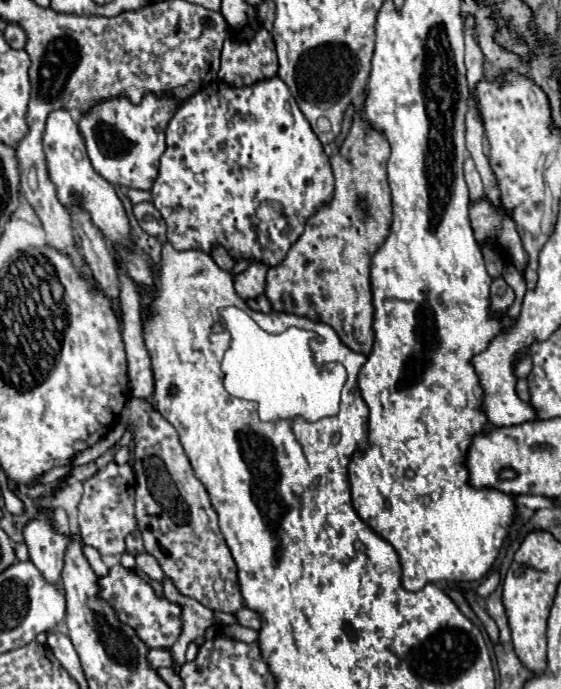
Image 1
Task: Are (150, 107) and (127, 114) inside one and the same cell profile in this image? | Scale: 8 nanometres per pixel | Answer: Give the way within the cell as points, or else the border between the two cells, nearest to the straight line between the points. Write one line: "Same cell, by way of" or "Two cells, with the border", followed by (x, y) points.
Same cell, by way of (138, 114)

